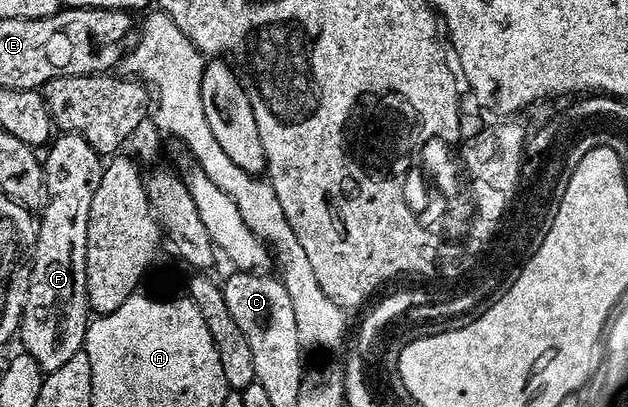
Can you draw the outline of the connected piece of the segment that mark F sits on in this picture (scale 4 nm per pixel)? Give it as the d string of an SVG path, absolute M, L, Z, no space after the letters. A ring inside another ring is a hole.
M64 132L56 136L52 143L48 146L47 155L43 157L43 176L45 177L47 202L43 205L39 220L37 223L36 240L34 247L34 261L31 262L30 271L30 287L29 293L26 294L26 303L23 306L22 321L19 323L19 330L17 332L18 338L24 345L22 347L26 354L29 354L37 361L40 368L45 373L53 372L57 368L65 365L73 357L74 353L82 350L86 344L87 325L91 320L91 310L88 305L87 295L87 247L88 247L88 223L89 223L89 210L93 203L93 193L97 191L97 186L100 185L101 177L103 176L104 164L100 155L86 142L84 136L80 133Z

